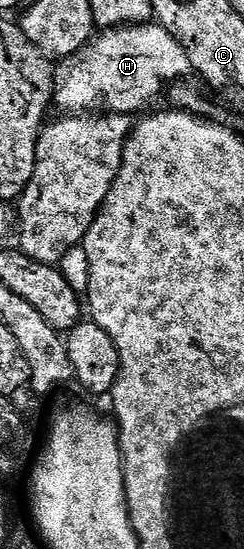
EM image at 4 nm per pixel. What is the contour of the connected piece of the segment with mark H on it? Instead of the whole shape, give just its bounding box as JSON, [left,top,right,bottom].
[54,24,193,116]

